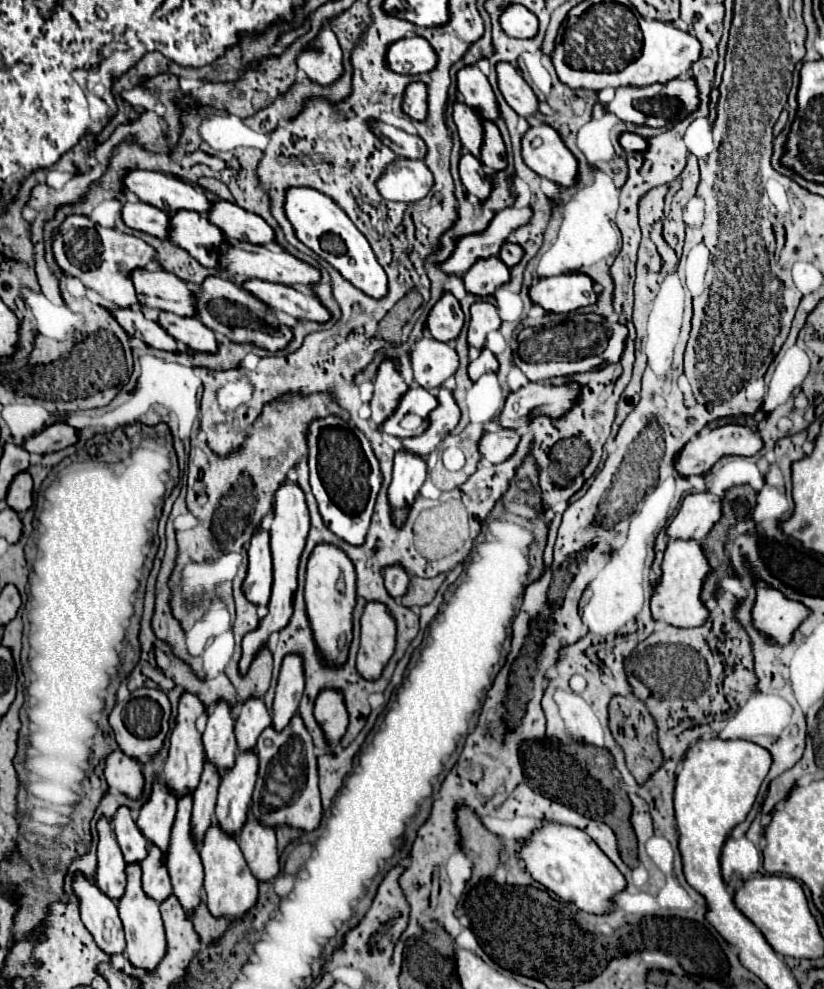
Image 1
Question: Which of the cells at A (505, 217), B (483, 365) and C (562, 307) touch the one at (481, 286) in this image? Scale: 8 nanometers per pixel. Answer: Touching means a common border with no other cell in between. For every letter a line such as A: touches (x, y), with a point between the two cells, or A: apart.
A: touches (478, 261)
B: apart
C: apart

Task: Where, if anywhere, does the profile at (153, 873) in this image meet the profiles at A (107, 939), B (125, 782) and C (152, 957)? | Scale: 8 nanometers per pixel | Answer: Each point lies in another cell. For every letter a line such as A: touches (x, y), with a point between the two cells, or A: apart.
A: apart
B: apart
C: touches (142, 889)

